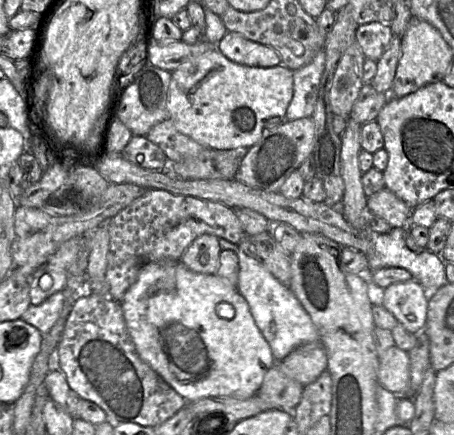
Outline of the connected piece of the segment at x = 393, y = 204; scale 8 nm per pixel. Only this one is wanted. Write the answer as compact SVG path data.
M383 188L367 199L367 210L385 220L391 228L405 228L413 211L387 188Z

